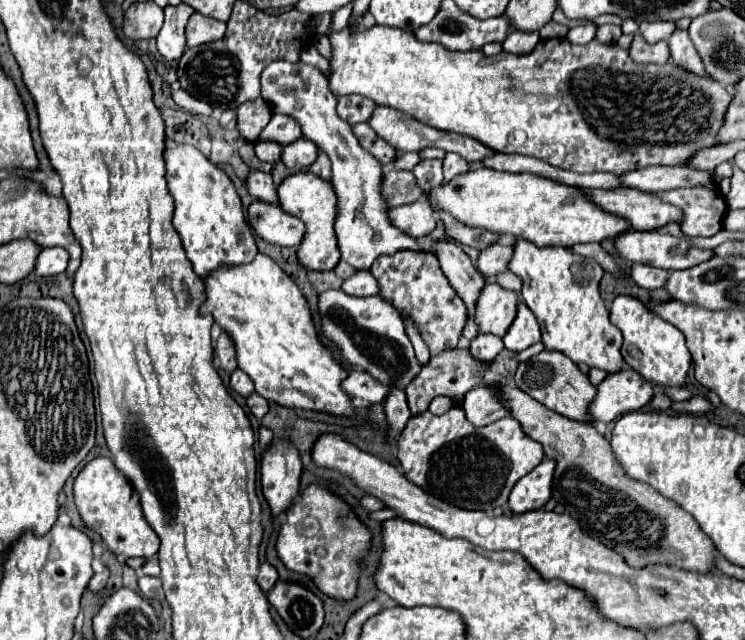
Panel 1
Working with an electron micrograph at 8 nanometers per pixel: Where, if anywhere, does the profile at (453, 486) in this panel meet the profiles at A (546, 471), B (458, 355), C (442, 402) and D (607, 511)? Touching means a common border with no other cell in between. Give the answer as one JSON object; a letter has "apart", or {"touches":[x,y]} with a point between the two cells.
{"A":{"touches":[521,478]},"B":{"touches":[420,412]},"C":{"touches":[439,414]},"D":{"touches":[529,435]}}

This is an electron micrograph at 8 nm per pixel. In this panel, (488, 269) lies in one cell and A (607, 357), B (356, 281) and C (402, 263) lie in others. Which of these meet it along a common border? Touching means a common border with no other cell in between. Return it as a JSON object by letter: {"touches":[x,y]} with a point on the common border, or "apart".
{"A":{"touches":[511,257]},"B":"apart","C":"apart"}

